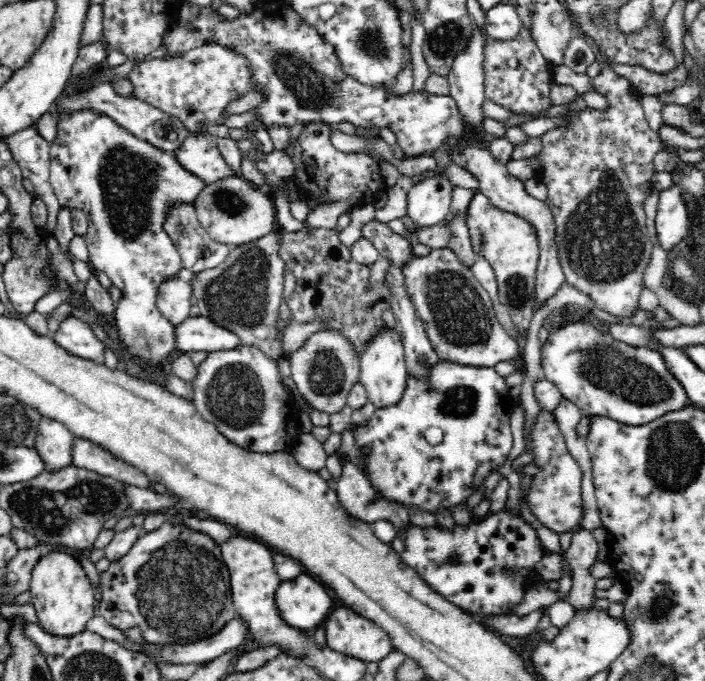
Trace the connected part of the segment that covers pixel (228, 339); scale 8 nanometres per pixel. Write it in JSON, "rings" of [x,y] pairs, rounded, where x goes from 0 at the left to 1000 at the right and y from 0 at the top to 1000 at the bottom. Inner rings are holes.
{"rings":[[[289,464],[268,465],[247,482],[250,486],[250,514],[255,518],[292,514],[296,518],[308,514],[338,511],[340,495],[335,489],[306,477]]]}

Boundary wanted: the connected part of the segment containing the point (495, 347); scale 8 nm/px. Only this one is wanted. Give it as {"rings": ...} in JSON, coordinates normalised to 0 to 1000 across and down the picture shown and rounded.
{"rings":[[[635,364],[613,367],[604,377],[591,377],[582,386],[566,389],[572,398],[577,432],[599,471],[604,492],[613,504],[623,527],[641,530],[652,537],[699,540],[706,532],[718,529],[736,533],[738,511],[735,502],[718,489],[706,473],[692,429],[684,423],[678,408],[648,379],[648,373]]]}

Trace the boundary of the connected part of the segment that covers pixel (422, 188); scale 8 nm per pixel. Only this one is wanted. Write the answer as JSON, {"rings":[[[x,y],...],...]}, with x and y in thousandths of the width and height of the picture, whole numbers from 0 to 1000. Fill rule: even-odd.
{"rings":[[[601,257],[600,264],[583,273],[576,292],[576,308],[579,320],[591,332],[593,336],[604,332],[616,332],[621,326],[635,322],[641,291],[641,267],[630,257],[620,258]]]}

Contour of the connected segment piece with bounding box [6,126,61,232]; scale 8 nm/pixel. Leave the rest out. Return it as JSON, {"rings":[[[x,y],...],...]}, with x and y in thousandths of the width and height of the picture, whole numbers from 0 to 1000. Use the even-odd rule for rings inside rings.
{"rings":[[[38,185],[9,204],[11,219],[33,253],[33,261],[40,261],[45,267],[50,282],[65,300],[68,316],[62,332],[68,341],[75,341],[87,300],[70,266],[68,207],[57,200],[50,185]]]}

